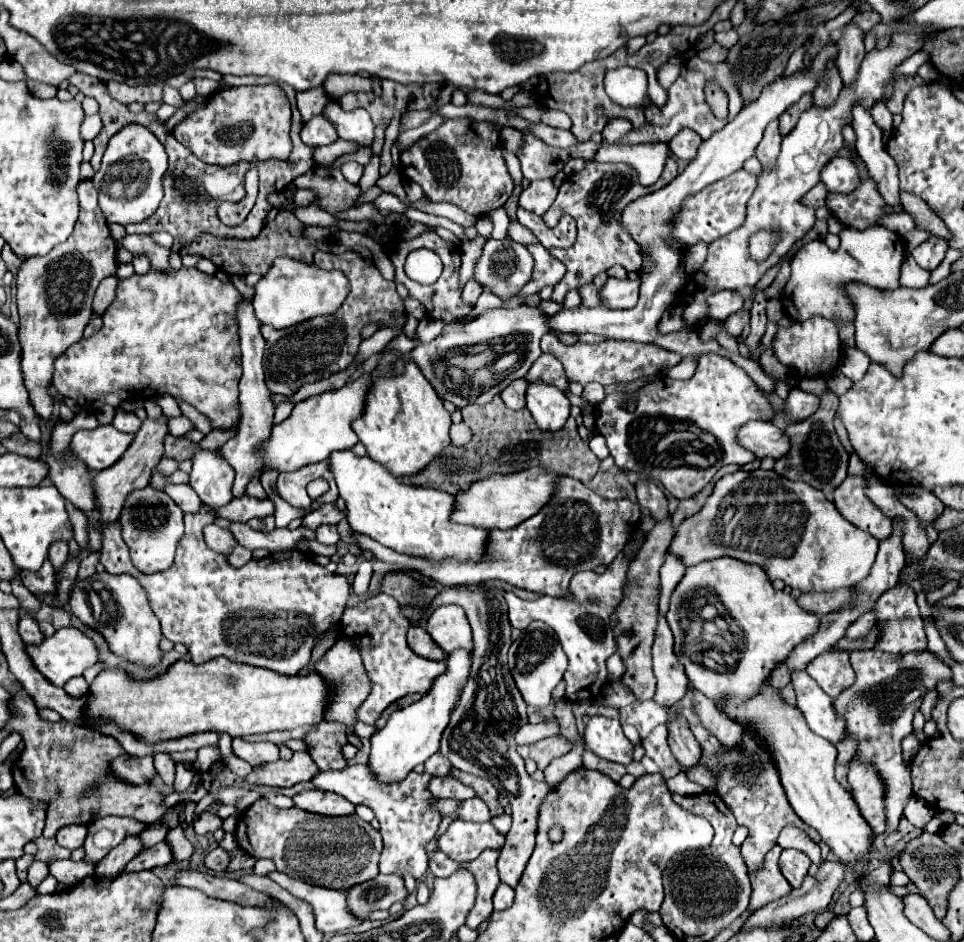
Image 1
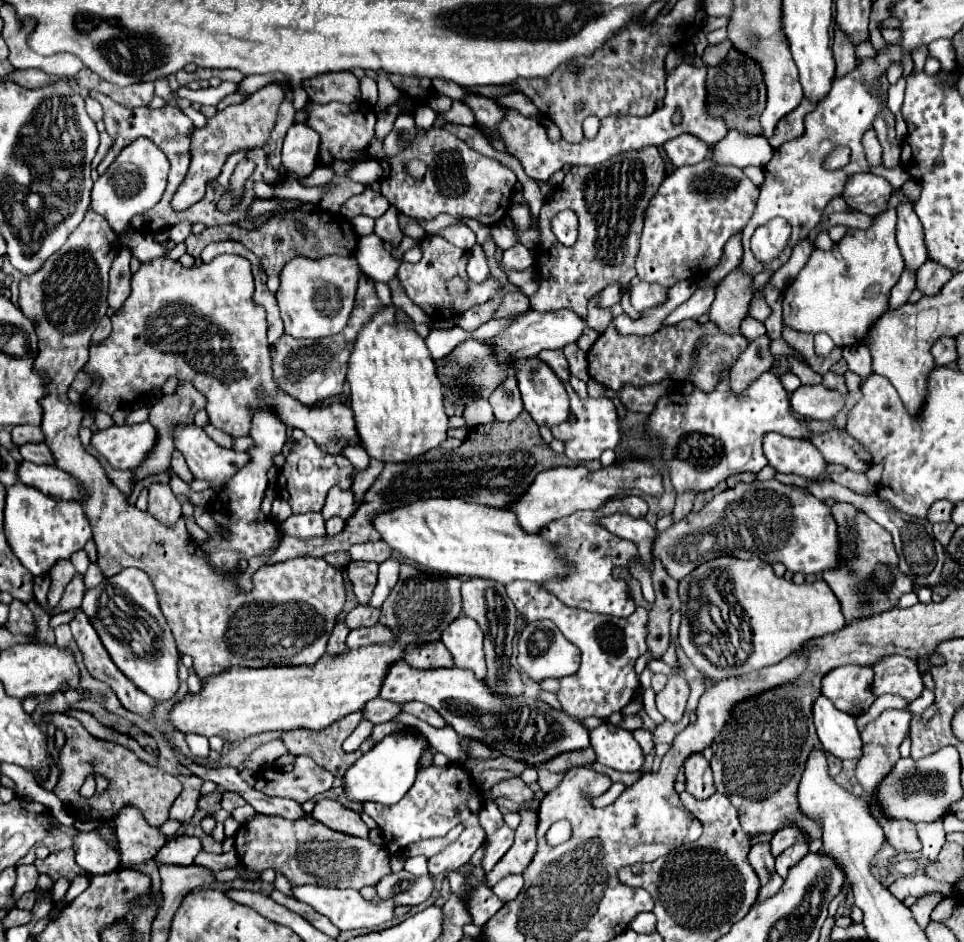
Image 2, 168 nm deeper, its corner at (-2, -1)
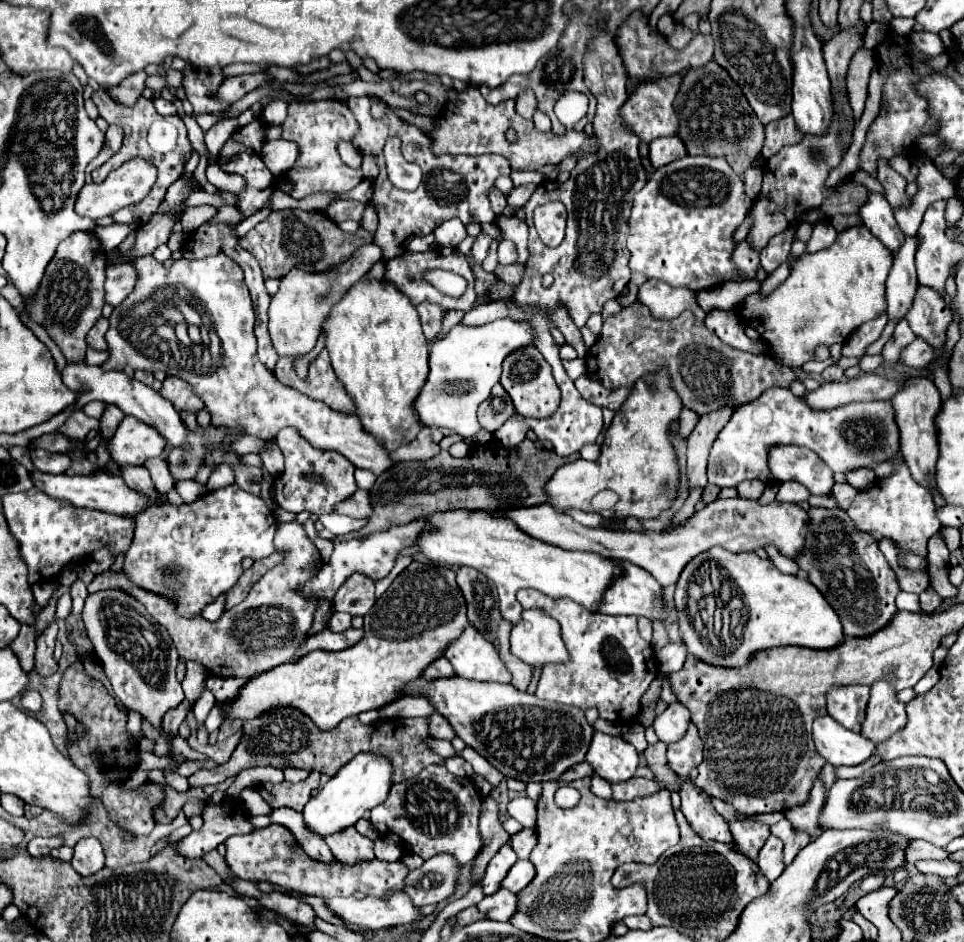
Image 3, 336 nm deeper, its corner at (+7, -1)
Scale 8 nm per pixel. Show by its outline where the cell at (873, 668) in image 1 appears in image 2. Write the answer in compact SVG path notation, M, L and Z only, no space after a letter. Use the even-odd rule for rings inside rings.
M904 655L882 657L880 661L876 661L876 665L872 665L872 671L874 671L872 681L874 697L890 693L912 703L924 691L922 675L916 663Z

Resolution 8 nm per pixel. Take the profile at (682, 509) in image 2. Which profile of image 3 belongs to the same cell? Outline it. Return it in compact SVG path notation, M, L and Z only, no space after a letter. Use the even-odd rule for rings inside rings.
M719 409L715 413L709 413L707 417L701 417L695 431L689 435L687 477L689 477L691 489L707 485L707 457L709 457L711 445L717 439L717 433L727 425L731 413L733 409Z

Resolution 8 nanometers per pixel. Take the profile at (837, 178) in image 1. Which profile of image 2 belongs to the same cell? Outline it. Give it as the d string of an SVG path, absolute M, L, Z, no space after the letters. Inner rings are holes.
M854 173L844 183L842 199L848 207L854 207L870 217L886 211L886 201L892 195L892 185L884 177L872 173Z

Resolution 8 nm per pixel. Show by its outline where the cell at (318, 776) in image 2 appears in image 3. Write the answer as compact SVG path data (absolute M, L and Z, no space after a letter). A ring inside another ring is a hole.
M311 773L305 781L301 783L267 783L263 787L259 787L259 793L263 795L263 799L273 807L291 807L295 811L303 811L305 803L311 799L311 791L319 787L319 773Z

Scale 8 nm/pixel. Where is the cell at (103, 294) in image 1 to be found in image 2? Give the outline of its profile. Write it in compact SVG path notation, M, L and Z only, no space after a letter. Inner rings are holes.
M124 247L118 253L118 257L116 257L116 261L112 263L112 269L110 269L108 305L114 311L118 311L124 305L124 301L128 299L128 295L130 295L130 277L132 277L130 267L128 267L130 259L132 259L132 253Z

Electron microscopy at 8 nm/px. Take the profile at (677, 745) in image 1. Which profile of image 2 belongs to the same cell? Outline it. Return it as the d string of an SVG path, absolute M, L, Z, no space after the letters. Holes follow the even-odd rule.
M692 753L686 763L686 791L698 799L710 797L716 789L712 785L712 769L704 759L704 753Z

